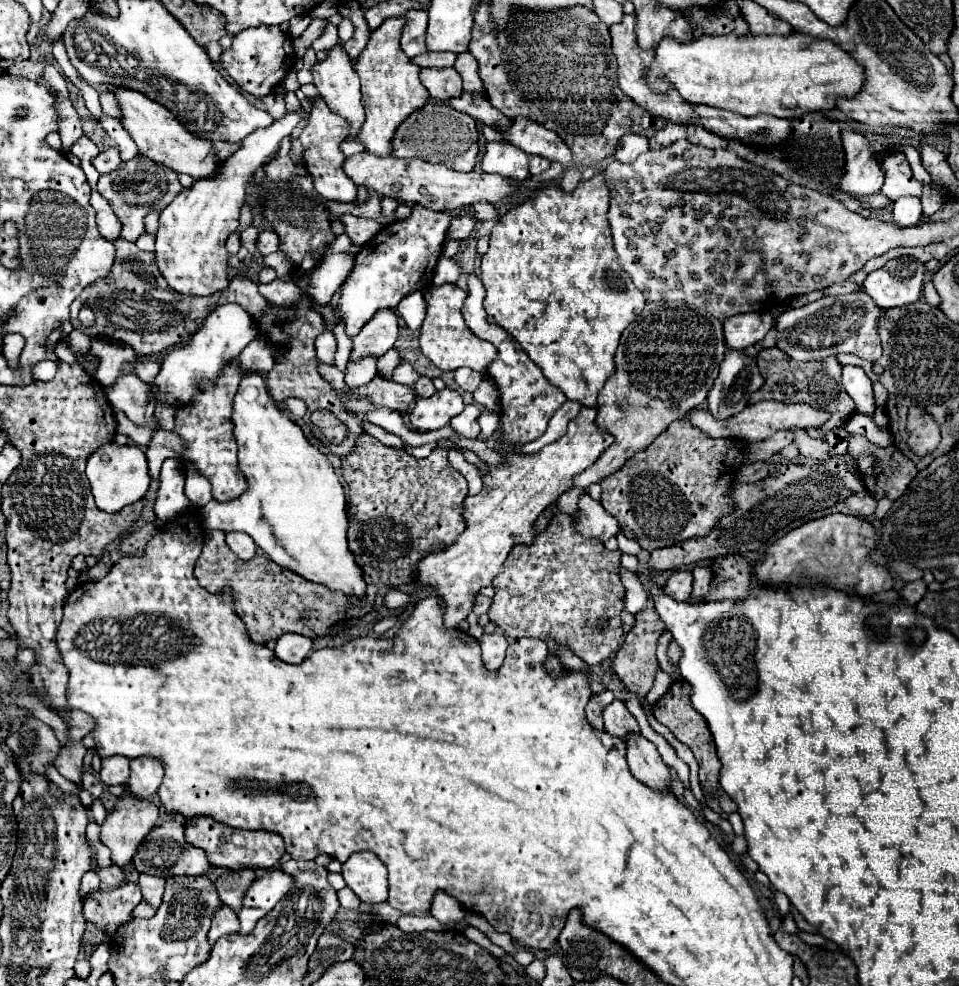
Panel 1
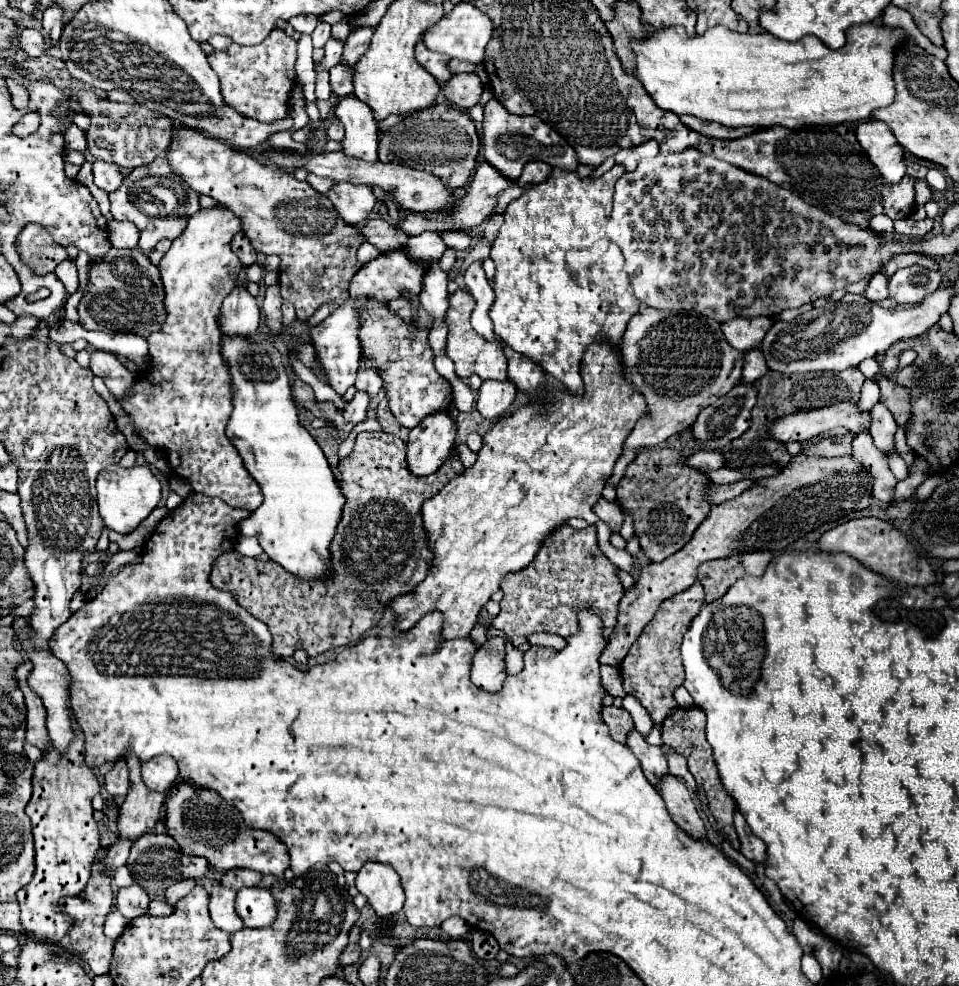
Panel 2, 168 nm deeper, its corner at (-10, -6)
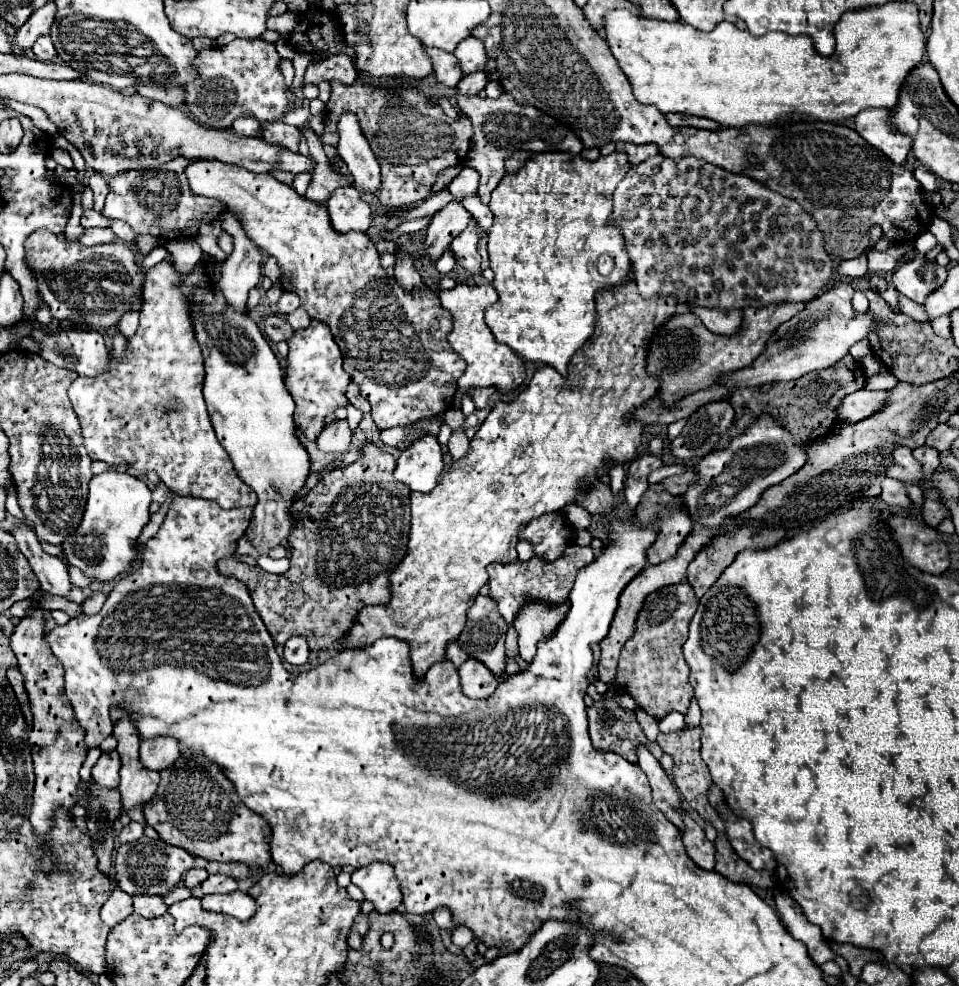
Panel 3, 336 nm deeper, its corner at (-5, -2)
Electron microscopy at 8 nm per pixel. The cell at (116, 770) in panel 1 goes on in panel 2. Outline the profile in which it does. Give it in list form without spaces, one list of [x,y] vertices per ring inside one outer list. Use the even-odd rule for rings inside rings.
[[[120,758],[114,768],[104,776],[104,786],[108,790],[108,794],[112,796],[120,796],[120,794],[126,794],[128,792],[128,766],[126,762]]]

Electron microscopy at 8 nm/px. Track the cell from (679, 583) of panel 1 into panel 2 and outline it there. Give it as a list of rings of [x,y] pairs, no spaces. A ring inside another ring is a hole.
[[[694,582],[688,590],[664,600],[656,610],[656,616],[648,622],[648,626],[644,628],[640,638],[632,644],[628,656],[620,664],[622,686],[626,694],[638,698],[656,724],[662,724],[664,718],[672,714],[676,708],[674,690],[684,684],[680,644],[692,618],[700,612],[702,604],[704,604],[704,590],[700,582]]]

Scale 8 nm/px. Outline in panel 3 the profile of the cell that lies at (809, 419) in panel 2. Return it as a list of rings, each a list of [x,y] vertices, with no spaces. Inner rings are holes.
[[[859,390],[841,400],[837,406],[837,422],[839,424],[849,424],[849,422],[859,422],[873,412],[881,408],[885,402],[887,392],[869,392],[869,390]]]

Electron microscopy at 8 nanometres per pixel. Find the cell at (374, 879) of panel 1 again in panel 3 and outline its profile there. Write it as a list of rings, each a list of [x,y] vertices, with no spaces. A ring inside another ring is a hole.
[[[373,862],[369,866],[357,868],[351,874],[355,886],[359,886],[379,914],[391,912],[401,904],[401,890],[393,874],[393,866],[387,862]]]

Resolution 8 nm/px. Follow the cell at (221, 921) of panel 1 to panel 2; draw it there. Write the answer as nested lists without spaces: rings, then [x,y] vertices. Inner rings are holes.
[[[216,886],[216,888],[210,890],[210,916],[212,916],[212,922],[228,934],[244,928],[242,920],[236,916],[234,898],[236,898],[236,892],[230,890],[230,888]]]

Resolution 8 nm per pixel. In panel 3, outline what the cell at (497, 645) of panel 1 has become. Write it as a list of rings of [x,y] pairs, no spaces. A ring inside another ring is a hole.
[[[469,658],[467,662],[461,664],[459,678],[461,678],[463,692],[469,698],[487,698],[489,694],[493,694],[493,690],[499,684],[495,676],[487,670],[487,666],[475,658]]]

